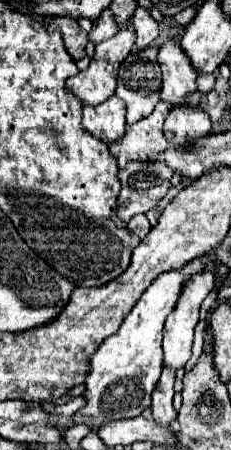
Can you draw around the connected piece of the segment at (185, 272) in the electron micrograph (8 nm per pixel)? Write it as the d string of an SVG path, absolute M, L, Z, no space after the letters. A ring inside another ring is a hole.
M207 256L193 260L191 264L187 264L181 270L171 270L171 272L163 272L159 276L159 280L155 280L145 294L139 298L139 302L135 304L135 308L127 314L127 318L123 320L121 328L117 334L109 336L107 340L103 340L103 344L97 348L97 352L91 356L91 364L89 364L89 374L85 380L85 402L87 406L83 406L81 410L75 412L75 424L87 424L87 420L97 422L97 424L105 424L107 420L123 420L123 418L135 418L141 416L141 412L151 404L151 392L155 390L155 384L159 382L161 370L163 370L163 350L161 350L161 340L163 340L163 324L165 318L169 316L169 312L175 308L175 302L179 298L179 292L183 288L183 280L191 278L197 272L203 272L207 266L211 264L211 260Z

